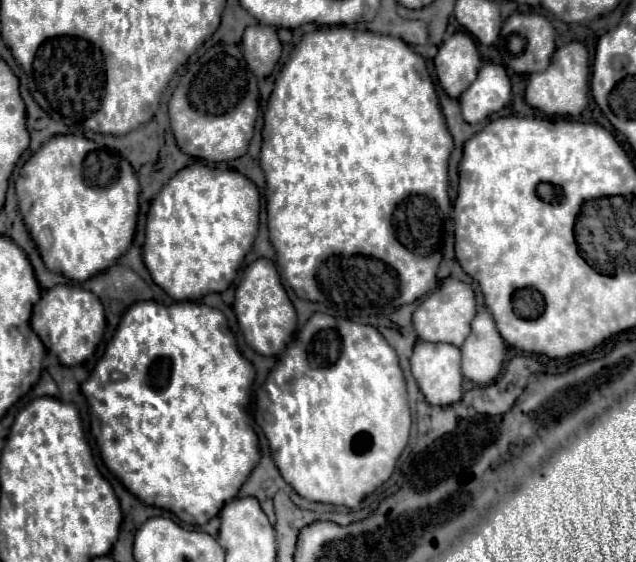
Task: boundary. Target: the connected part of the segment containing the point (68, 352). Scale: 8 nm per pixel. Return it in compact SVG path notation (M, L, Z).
M60 284L46 290L40 302L34 306L32 330L40 336L44 346L64 362L64 366L76 366L92 356L102 330L104 330L104 308L102 302L84 288Z

